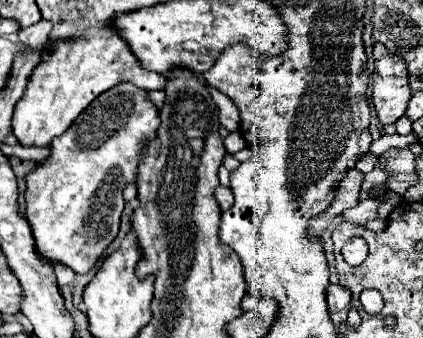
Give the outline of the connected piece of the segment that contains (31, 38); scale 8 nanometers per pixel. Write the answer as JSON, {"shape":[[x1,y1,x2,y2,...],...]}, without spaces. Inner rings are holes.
{"shape":[[41,20,41,22,37,22,35,26,23,28,23,30,19,32,19,40,37,50,39,46,45,44,45,40,49,38,49,34,51,34,51,22]]}

